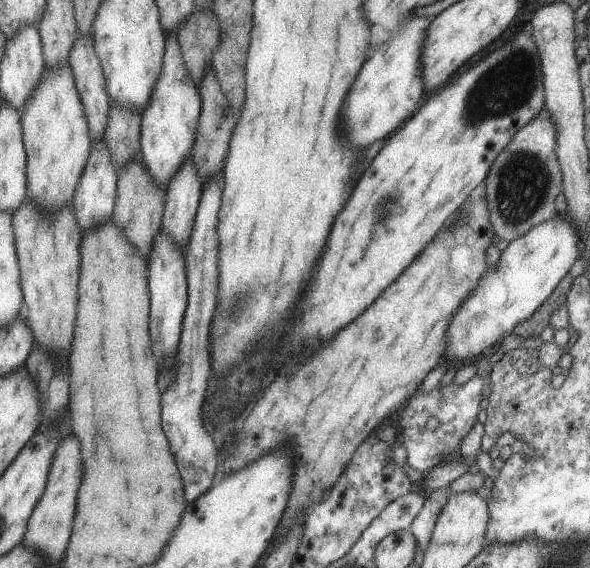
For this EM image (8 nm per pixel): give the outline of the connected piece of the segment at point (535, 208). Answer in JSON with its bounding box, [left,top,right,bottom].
[483,107,563,243]

